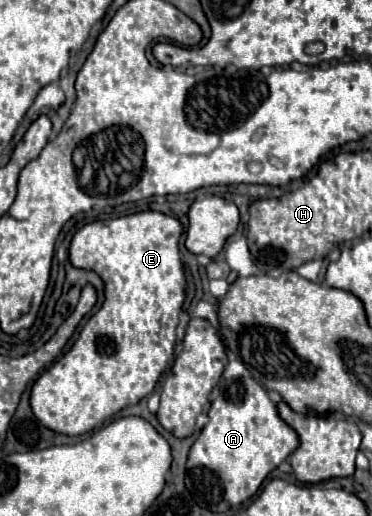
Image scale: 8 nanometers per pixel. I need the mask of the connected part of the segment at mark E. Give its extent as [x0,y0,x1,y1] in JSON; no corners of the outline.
[31,213,185,435]

